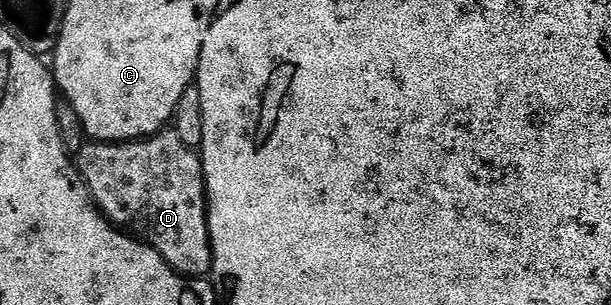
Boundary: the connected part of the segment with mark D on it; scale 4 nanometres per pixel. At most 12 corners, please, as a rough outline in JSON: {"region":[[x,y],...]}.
{"region":[[173,128],[85,141],[100,213],[188,278],[212,272],[200,155]]}

